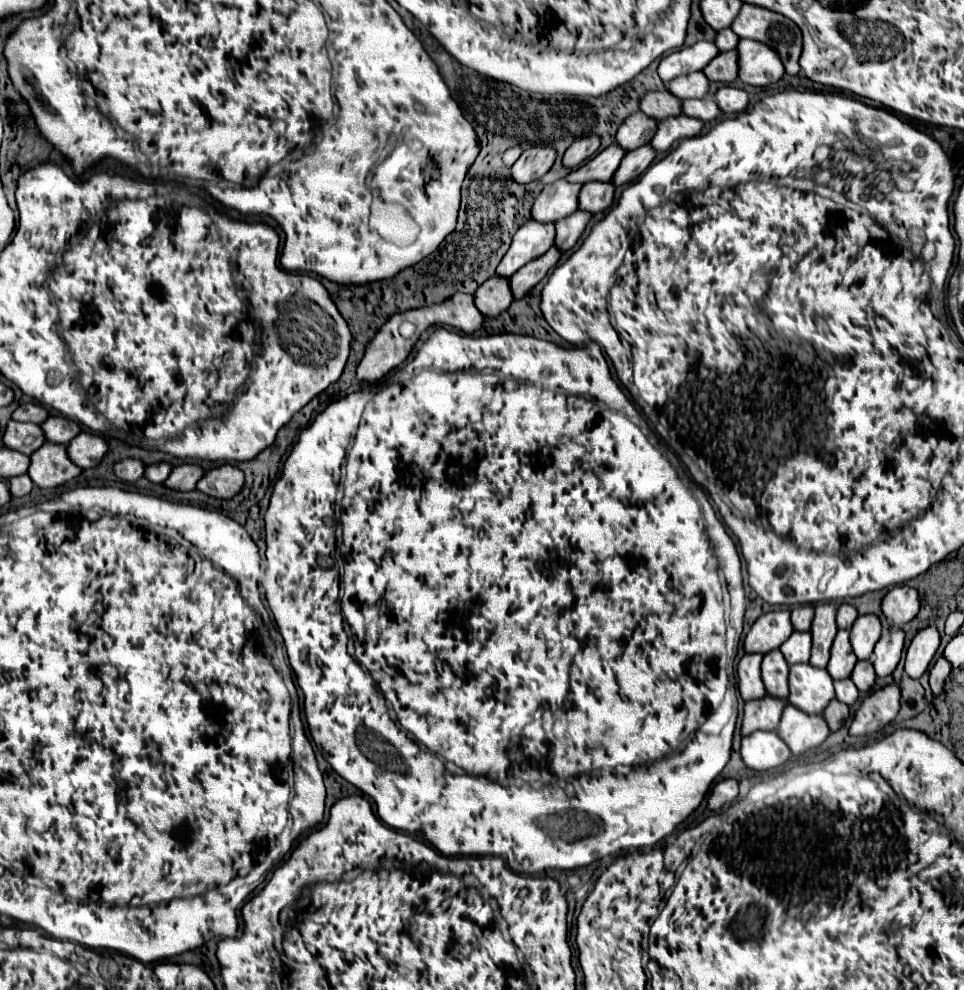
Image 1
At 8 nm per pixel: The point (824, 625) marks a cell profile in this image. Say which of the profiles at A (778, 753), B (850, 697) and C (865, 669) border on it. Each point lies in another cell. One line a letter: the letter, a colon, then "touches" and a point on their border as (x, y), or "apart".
A: apart
B: apart
C: apart

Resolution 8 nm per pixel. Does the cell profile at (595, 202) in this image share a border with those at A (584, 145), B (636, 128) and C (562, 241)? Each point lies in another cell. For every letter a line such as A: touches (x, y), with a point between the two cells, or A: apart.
A: apart
B: apart
C: touches (586, 210)

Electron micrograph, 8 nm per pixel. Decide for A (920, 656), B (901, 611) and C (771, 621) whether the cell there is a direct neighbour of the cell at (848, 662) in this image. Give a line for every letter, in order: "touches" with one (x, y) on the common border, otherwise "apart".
A: apart
B: apart
C: apart

